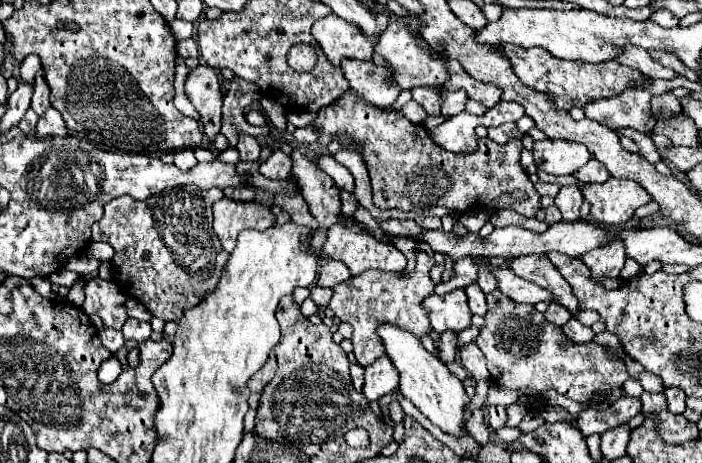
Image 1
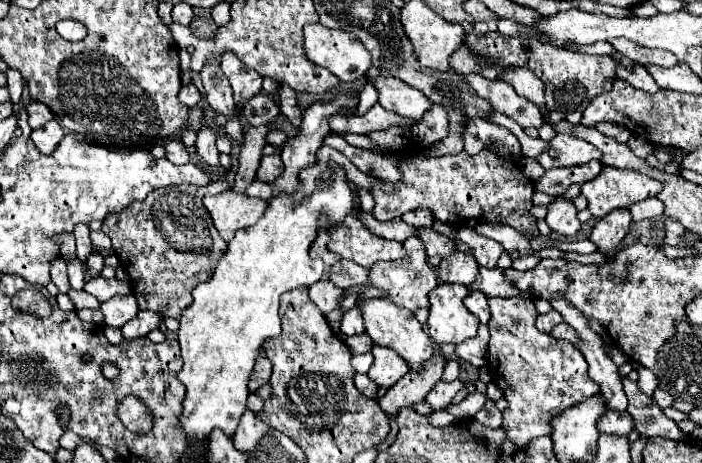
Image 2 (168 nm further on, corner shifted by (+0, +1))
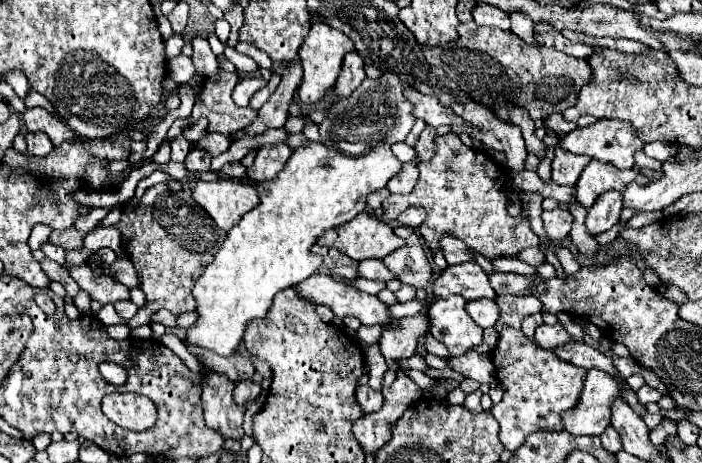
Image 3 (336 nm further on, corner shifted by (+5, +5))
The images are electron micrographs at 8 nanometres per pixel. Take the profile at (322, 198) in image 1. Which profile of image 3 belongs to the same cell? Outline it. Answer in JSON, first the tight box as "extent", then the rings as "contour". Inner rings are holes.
{"extent":[311,243,359,280],"contour":[[[315,243],[311,247],[311,252],[323,257],[324,265],[329,272],[341,280],[353,280],[359,278],[359,262],[342,254],[337,249],[330,250],[328,247],[319,246]],[[349,268],[349,270],[347,270]]]}

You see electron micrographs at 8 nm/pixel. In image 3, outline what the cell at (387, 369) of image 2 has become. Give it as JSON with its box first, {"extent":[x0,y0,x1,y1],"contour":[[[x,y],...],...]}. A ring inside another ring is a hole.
{"extent":[379,314,429,370],"contour":[[[417,314],[411,318],[397,318],[389,328],[383,330],[379,346],[389,368],[397,370],[395,360],[415,354],[417,340],[429,332],[429,326],[429,316]]]}

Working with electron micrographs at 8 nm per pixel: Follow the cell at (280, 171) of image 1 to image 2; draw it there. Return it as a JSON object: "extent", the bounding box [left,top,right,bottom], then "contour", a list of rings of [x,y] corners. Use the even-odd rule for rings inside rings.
{"extent":[256,154,284,184],"contour":[[[270,154],[270,156],[262,156],[260,168],[258,168],[258,172],[256,172],[256,178],[258,178],[260,182],[272,184],[282,172],[284,172],[284,164],[282,164],[280,154]]]}

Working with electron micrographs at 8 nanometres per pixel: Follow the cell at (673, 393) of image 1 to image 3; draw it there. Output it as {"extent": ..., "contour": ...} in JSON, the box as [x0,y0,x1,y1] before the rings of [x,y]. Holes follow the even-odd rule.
{"extent":[637,386,661,404],"contour":[[[643,386],[643,388],[639,388],[639,392],[637,392],[637,400],[641,402],[641,404],[649,404],[649,402],[657,402],[661,398],[661,394],[655,390],[655,388],[651,388],[651,386]]]}

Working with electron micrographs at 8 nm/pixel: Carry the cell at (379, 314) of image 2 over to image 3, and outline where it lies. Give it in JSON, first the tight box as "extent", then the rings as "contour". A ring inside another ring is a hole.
{"extent":[293,274,391,326],"contour":[[[311,274],[307,280],[299,282],[297,286],[293,286],[293,290],[297,292],[297,296],[301,296],[303,300],[311,302],[311,304],[323,304],[327,308],[331,308],[331,312],[337,316],[337,318],[343,318],[343,316],[355,316],[357,320],[361,320],[361,324],[365,326],[373,326],[373,324],[383,324],[387,322],[387,326],[391,326],[391,318],[389,318],[389,312],[387,312],[387,306],[377,298],[377,296],[371,296],[371,294],[365,294],[357,288],[353,288],[351,284],[347,284],[345,280],[337,280],[333,278],[331,274]]]}

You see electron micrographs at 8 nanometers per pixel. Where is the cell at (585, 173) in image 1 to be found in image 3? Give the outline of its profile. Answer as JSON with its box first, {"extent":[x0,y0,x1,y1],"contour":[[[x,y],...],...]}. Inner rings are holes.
{"extent":[551,146,589,186],"contour":[[[555,146],[555,158],[551,162],[551,168],[553,168],[551,180],[557,184],[575,186],[579,174],[587,166],[587,162],[589,162],[589,158],[579,156],[579,154],[571,154],[571,152],[563,150],[561,146]]]}

